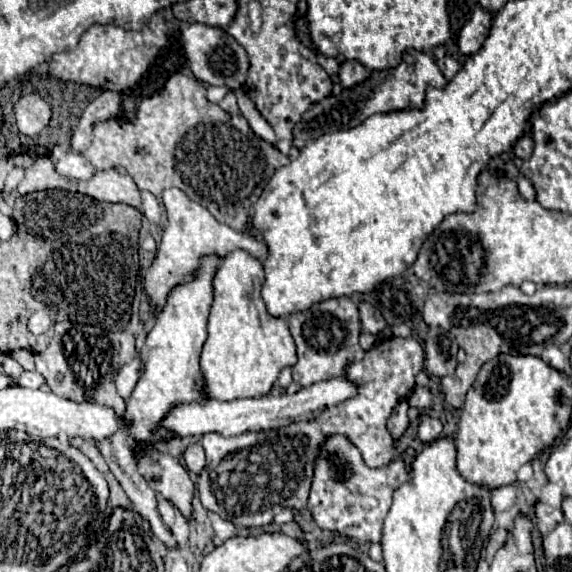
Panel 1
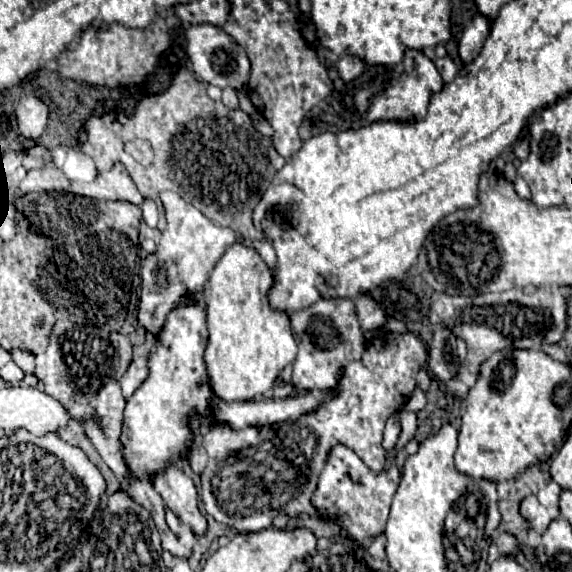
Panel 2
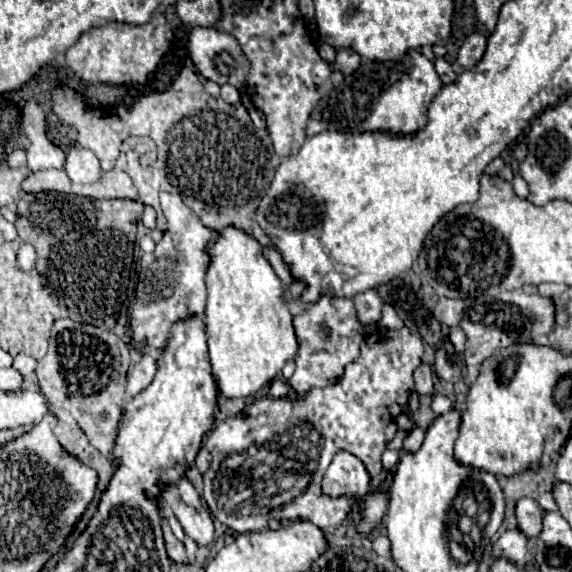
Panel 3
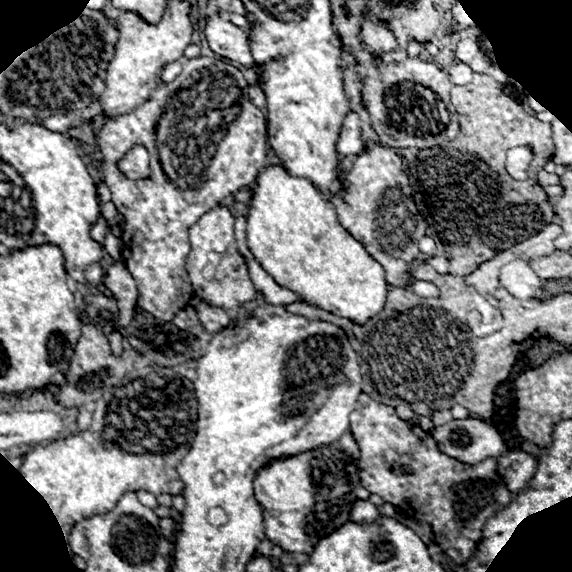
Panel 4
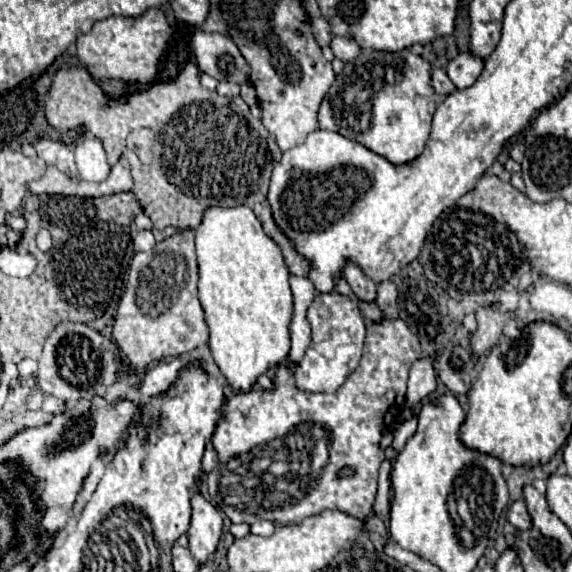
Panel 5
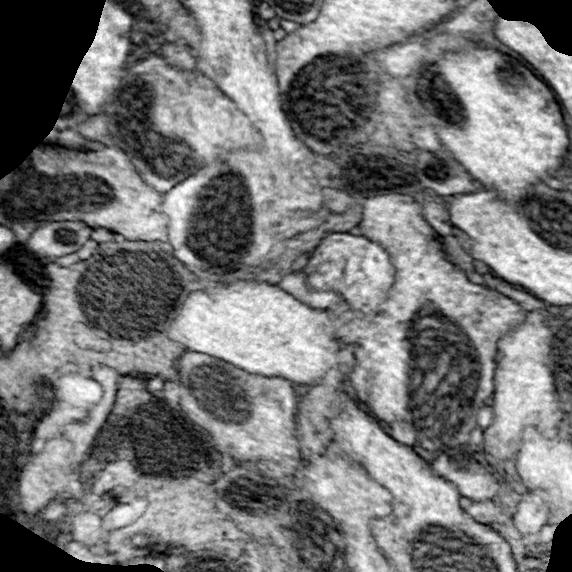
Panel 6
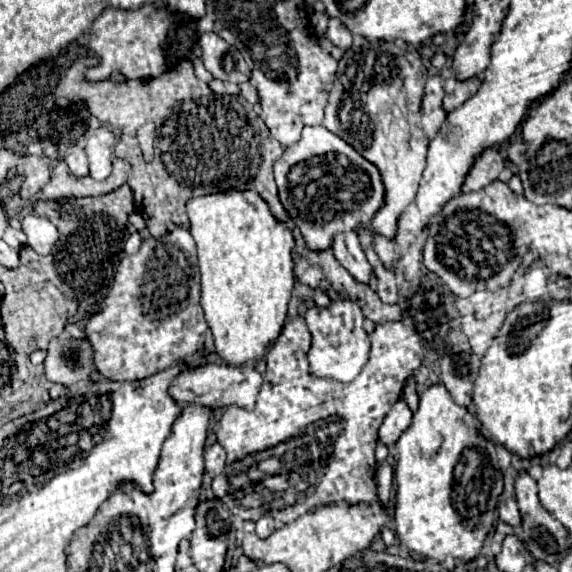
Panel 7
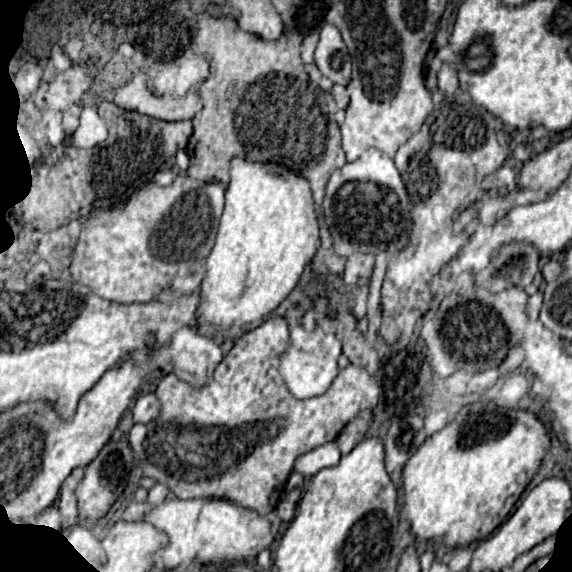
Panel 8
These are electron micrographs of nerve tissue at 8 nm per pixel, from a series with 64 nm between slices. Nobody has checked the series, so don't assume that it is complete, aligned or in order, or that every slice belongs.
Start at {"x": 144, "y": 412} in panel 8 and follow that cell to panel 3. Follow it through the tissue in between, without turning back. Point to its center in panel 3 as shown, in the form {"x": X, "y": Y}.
{"x": 203, "y": 461}

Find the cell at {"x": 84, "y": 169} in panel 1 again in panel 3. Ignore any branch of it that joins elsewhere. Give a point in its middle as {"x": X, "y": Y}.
{"x": 83, "y": 166}

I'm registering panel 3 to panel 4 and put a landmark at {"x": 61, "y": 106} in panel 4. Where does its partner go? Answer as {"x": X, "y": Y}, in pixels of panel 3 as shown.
{"x": 374, "y": 560}

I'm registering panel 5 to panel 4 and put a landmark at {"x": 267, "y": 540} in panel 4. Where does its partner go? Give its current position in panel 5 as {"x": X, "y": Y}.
{"x": 442, "y": 84}

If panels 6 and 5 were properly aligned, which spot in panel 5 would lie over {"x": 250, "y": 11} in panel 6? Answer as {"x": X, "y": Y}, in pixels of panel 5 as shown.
{"x": 508, "y": 136}

